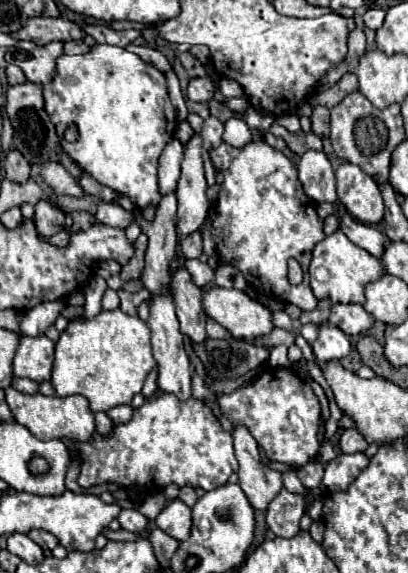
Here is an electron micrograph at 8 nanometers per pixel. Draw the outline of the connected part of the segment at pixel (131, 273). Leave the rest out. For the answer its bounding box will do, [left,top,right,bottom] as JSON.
[121,234,147,280]

